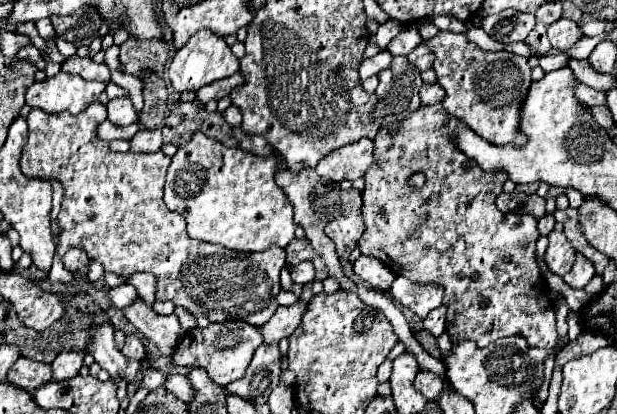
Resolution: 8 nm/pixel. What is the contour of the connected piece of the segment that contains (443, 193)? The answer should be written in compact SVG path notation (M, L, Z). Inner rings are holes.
M434 104L434 106L420 106L414 114L408 114L400 124L398 124L398 132L390 132L388 128L382 128L382 136L374 138L376 144L376 164L366 172L364 180L366 180L366 188L362 194L364 206L362 206L362 218L366 222L366 230L364 236L360 238L358 246L362 250L362 254L366 256L374 256L378 260L382 260L394 274L402 274L406 278L410 278L412 282L420 282L420 284L438 284L446 290L444 294L444 306L448 308L446 314L446 334L450 336L452 344L464 342L464 340L474 340L480 348L488 346L490 342L496 342L502 336L522 336L526 338L530 348L554 348L558 342L558 332L556 332L556 314L554 314L554 304L550 298L550 288L544 284L544 278L540 274L540 268L536 264L536 242L540 238L538 232L538 220L530 214L510 214L510 212L500 212L496 208L496 196L502 192L502 184L506 182L506 174L482 174L482 170L478 170L478 164L472 158L466 158L466 154L462 154L450 140L450 136L460 130L464 124L450 116L442 104ZM422 172L426 176L426 182L422 188L414 188L408 184L410 176Z

